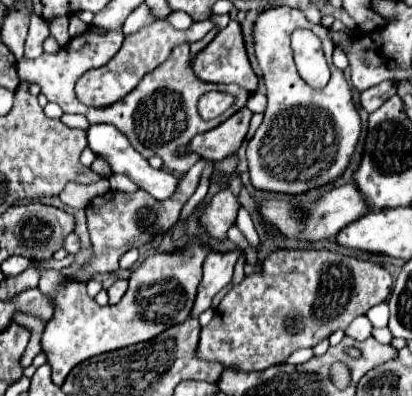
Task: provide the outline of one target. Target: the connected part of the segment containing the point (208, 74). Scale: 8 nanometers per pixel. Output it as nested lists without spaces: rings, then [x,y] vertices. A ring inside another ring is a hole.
[[[231,18],[231,22],[223,30],[219,30],[215,40],[193,58],[193,68],[195,68],[197,76],[201,80],[207,80],[207,82],[237,84],[237,86],[245,88],[247,92],[255,92],[259,88],[259,80],[257,80],[253,68],[251,68],[251,62],[249,62],[249,56],[247,56],[241,24],[235,18]]]

